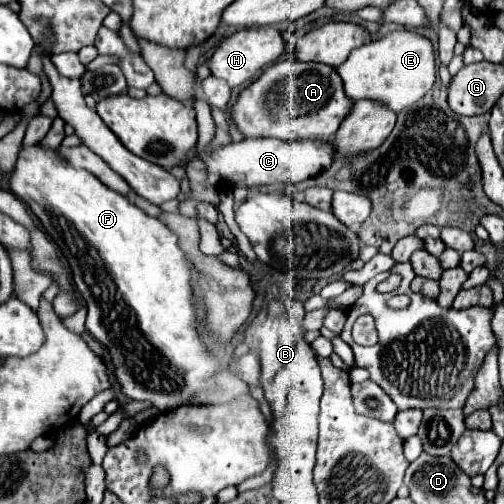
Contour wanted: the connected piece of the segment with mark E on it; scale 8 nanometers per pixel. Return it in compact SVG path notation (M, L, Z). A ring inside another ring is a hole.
M396 29L378 41L356 47L336 71L342 77L344 91L350 99L374 99L398 113L412 107L412 103L432 89L436 77L434 47L428 37L414 29Z

